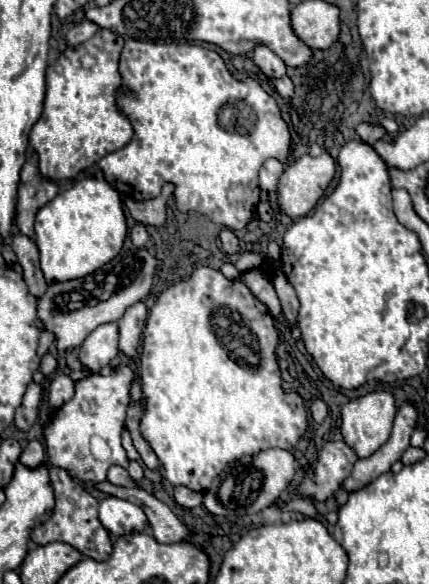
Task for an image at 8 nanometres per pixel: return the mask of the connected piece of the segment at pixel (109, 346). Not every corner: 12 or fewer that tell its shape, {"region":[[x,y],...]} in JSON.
{"region":[[101,324],[81,344],[83,370],[99,374],[119,352],[117,324]]}

